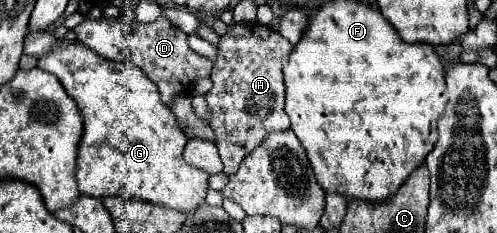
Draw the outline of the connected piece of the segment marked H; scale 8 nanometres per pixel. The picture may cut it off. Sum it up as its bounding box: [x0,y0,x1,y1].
[205,24,293,176]

